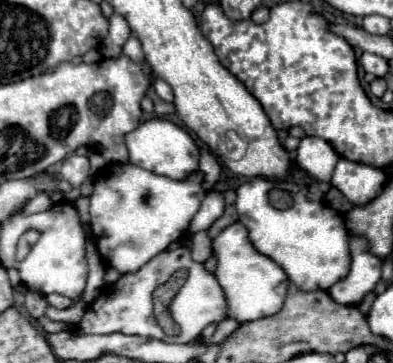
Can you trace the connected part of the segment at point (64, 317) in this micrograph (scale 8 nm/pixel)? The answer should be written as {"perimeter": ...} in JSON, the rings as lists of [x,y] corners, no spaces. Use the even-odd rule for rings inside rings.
{"perimeter":[[[78,300],[76,304],[72,304],[70,308],[64,308],[64,310],[58,310],[54,306],[48,306],[46,310],[46,316],[54,322],[64,322],[64,324],[78,324],[82,320],[86,312],[86,302],[84,300]]]}

